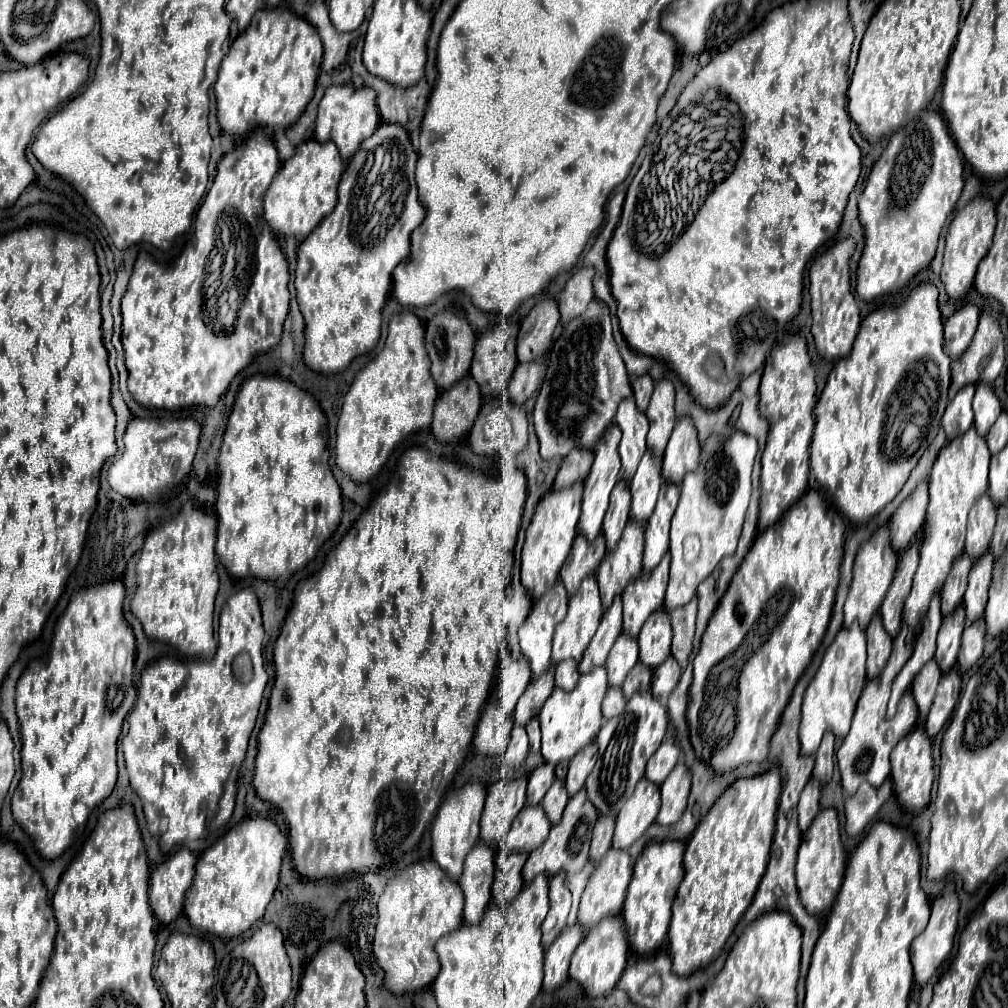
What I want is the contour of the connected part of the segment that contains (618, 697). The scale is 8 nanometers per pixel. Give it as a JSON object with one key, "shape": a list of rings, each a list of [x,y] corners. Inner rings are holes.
{"shape":[[[610,687],[608,693],[604,695],[604,701],[602,701],[602,715],[604,715],[604,719],[612,719],[612,717],[620,715],[624,705],[626,705],[626,699],[624,699],[622,691],[618,687]]]}

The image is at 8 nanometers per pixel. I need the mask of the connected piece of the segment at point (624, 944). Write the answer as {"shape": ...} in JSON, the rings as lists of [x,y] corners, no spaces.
{"shape":[[[620,915],[604,917],[594,929],[588,931],[584,941],[574,951],[572,965],[570,965],[570,977],[576,983],[580,983],[590,997],[606,995],[606,993],[610,993],[614,989],[616,981],[620,979],[620,975],[622,975],[622,971],[626,967],[628,949],[630,949],[630,945],[628,945],[628,935],[626,935],[622,917]]]}

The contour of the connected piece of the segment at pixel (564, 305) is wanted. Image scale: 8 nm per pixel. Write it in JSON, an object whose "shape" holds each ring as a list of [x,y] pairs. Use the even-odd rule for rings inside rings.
{"shape":[[[582,267],[578,273],[572,275],[572,279],[566,283],[562,293],[558,295],[562,323],[568,323],[574,317],[578,317],[580,313],[584,313],[586,305],[594,299],[592,277],[594,277],[594,269]]]}

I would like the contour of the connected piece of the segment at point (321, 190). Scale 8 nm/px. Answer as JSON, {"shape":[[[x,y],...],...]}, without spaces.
{"shape":[[[308,139],[300,143],[290,159],[286,159],[272,179],[264,195],[264,219],[280,235],[292,235],[296,239],[308,237],[312,229],[332,213],[336,205],[336,187],[344,171],[344,161],[334,145],[334,141],[320,143]]]}

